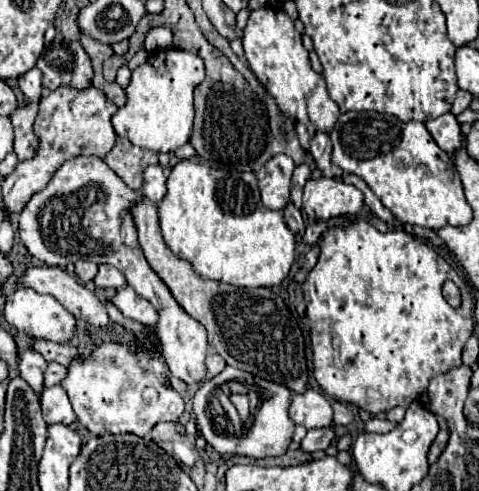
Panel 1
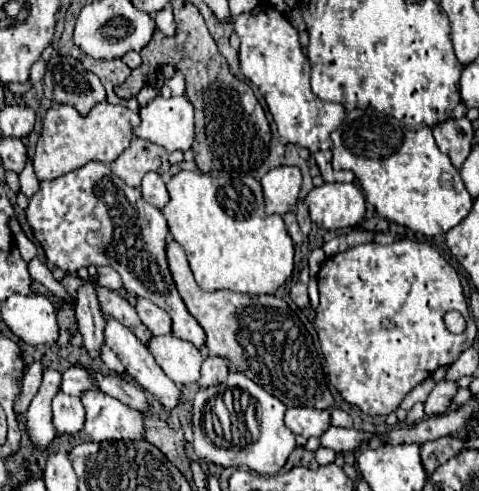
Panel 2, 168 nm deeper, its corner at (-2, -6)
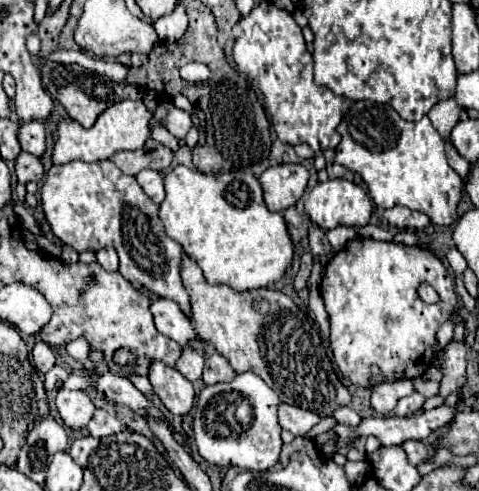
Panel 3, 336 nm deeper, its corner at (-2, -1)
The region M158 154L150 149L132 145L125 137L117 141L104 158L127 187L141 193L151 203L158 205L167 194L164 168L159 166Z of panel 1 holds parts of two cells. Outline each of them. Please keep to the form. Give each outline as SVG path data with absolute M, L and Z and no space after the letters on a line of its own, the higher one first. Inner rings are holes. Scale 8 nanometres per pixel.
M117 137L117 141L104 158L107 166L113 169L125 182L127 187L140 192L143 173L147 167L158 165L158 154L150 149L142 149L132 145L125 137Z
M158 165L147 167L143 173L143 183L140 190L142 197L158 205L167 194L166 175L164 168Z

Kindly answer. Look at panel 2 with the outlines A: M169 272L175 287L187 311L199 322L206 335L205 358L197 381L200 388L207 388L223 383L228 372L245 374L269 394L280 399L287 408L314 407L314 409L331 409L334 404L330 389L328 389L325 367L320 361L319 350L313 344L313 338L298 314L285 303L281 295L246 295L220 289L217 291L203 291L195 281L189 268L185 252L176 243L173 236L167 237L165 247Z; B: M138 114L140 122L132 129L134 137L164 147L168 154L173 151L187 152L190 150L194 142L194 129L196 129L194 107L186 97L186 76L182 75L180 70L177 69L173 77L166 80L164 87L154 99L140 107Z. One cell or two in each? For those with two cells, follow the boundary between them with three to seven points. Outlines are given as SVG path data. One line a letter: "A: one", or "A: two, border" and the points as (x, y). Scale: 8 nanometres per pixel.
A: two, border (206, 355), (221, 356), (229, 370)
B: two, border (159, 92), (164, 95), (185, 94)

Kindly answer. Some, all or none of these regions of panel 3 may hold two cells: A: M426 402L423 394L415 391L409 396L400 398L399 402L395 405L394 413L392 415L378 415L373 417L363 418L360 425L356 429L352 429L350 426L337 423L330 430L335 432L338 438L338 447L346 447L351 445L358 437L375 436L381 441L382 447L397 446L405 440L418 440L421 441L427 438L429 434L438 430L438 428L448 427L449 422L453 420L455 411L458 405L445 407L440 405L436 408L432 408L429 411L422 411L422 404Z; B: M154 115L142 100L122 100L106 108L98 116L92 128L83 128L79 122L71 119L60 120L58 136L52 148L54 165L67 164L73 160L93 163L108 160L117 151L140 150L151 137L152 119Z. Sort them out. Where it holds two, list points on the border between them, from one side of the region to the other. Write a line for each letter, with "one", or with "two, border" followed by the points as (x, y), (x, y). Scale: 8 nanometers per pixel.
A: two, border (422, 411), (416, 410), (405, 416), (393, 414)
B: one

